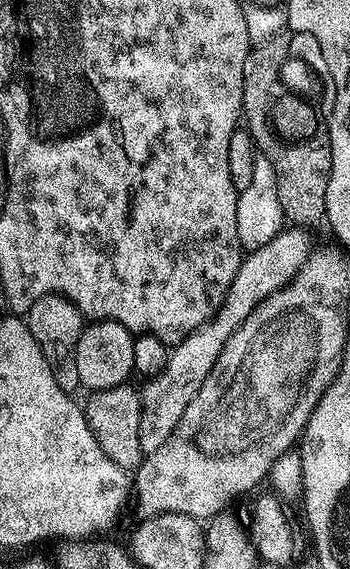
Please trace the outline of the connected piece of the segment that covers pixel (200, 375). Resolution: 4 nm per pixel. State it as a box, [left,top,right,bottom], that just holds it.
[139,246,285,454]

